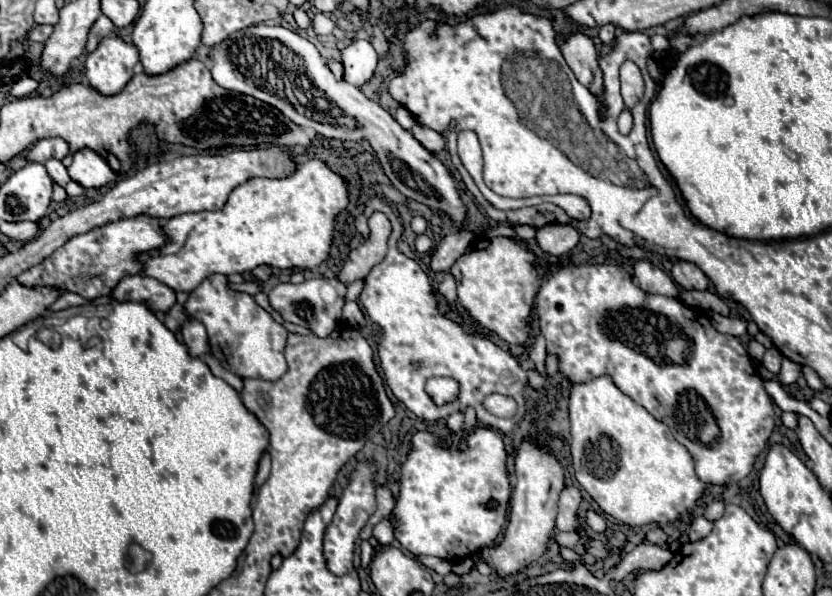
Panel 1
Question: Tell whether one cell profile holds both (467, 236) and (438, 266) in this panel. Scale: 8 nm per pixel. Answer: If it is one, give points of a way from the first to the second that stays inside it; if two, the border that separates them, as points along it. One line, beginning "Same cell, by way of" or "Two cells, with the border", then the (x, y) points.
Same cell, by way of (439, 266)

